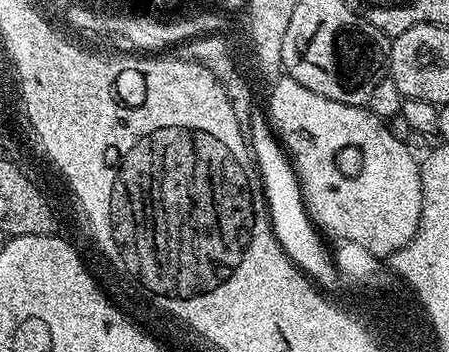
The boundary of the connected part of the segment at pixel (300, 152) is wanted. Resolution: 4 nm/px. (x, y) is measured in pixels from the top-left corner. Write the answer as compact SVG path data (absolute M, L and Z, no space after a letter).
M286 76L280 77L279 81L270 87L270 90L271 99L267 102L266 117L269 119L269 125L295 171L295 176L299 180L299 188L303 192L303 204L307 207L307 213L311 215L311 221L315 223L316 227L324 235L330 236L332 234L335 240L343 239L361 244L369 252L378 256L390 256L401 249L402 246L408 246L411 238L417 232L419 217L423 211L423 185L419 179L421 166L416 155L412 154L411 147L405 142L398 142L389 132L386 121L373 116L364 107L341 104L337 100L317 96L317 92L309 92L309 88L301 88L301 84L297 84L297 80Z

